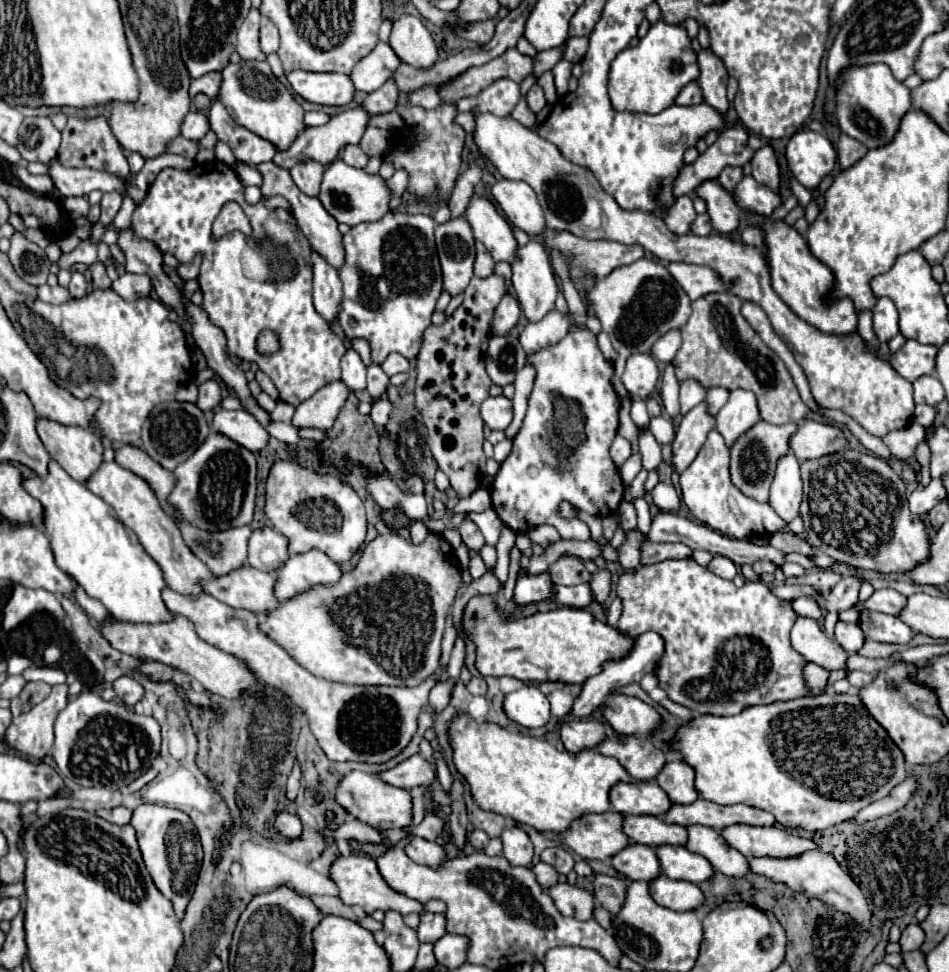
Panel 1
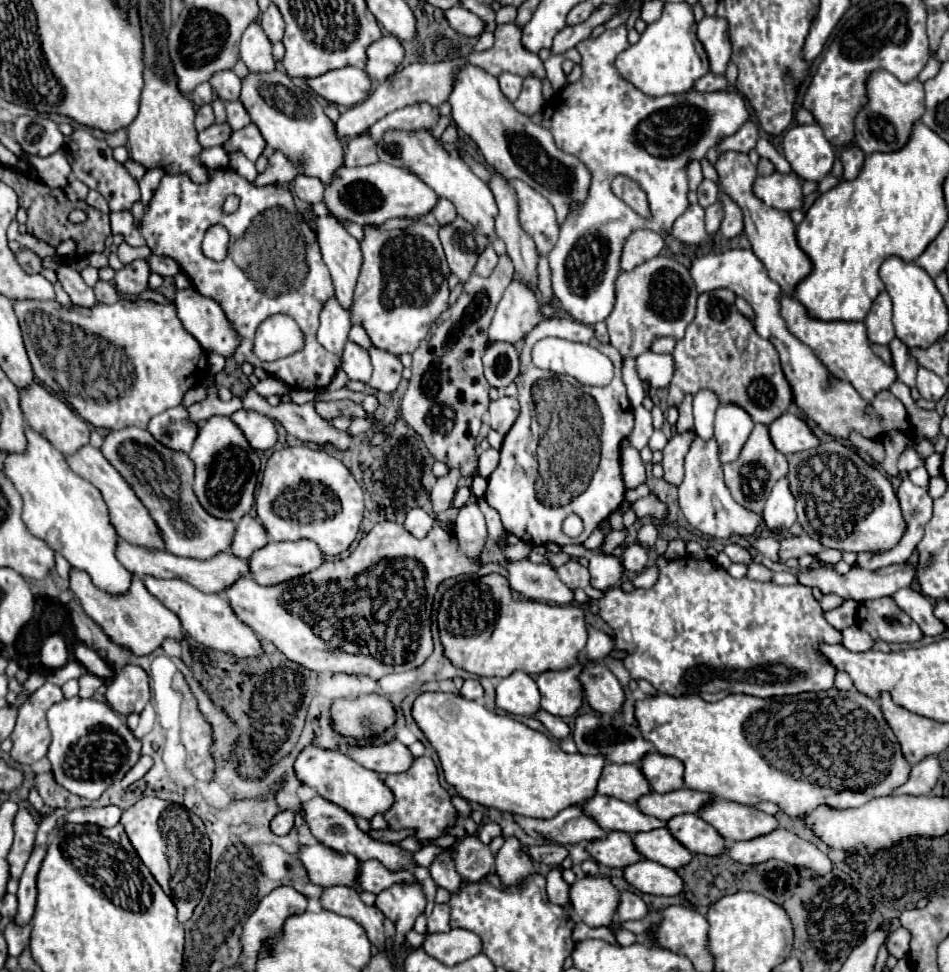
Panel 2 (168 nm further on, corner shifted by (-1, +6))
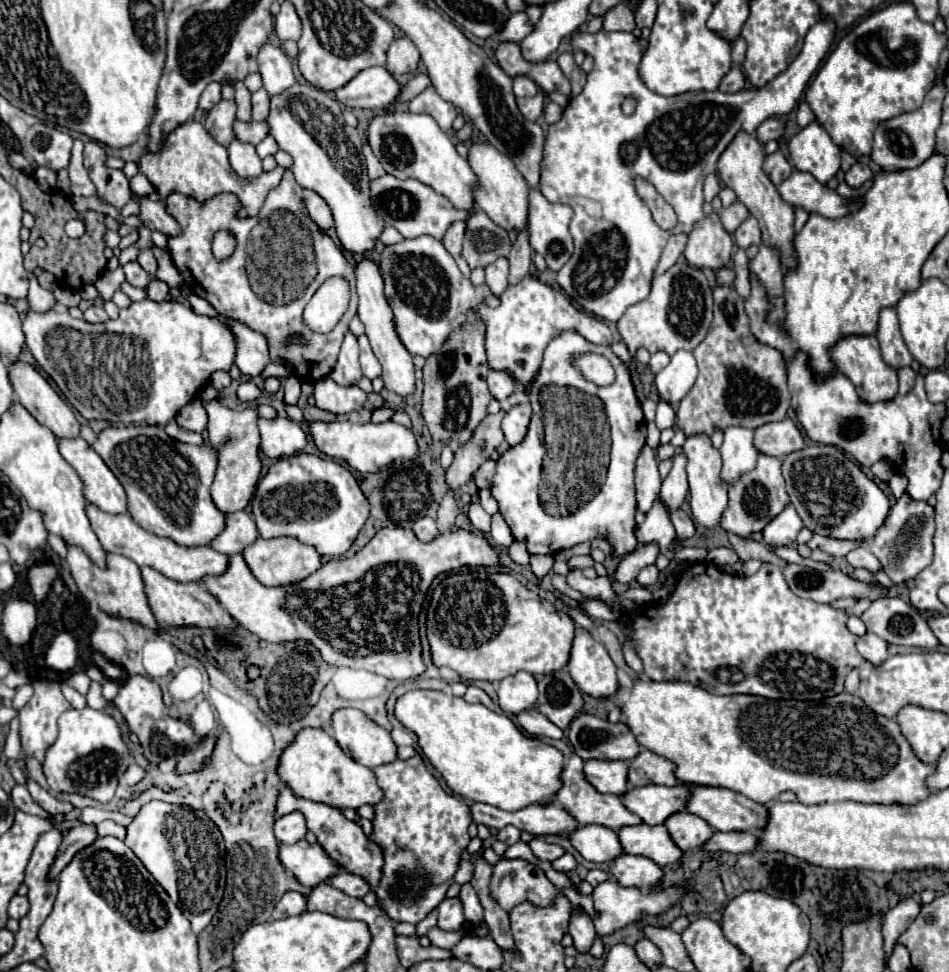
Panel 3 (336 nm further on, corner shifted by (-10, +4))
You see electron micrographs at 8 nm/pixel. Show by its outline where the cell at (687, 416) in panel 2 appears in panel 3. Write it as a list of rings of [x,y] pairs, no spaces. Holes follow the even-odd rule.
[[[695,434],[687,438],[683,444],[683,452],[687,454],[687,476],[689,476],[689,494],[691,494],[691,512],[693,520],[701,524],[703,528],[715,528],[719,526],[719,518],[723,510],[727,510],[729,502],[729,488],[727,482],[721,480],[721,454],[717,448],[713,448],[711,438],[707,434]]]

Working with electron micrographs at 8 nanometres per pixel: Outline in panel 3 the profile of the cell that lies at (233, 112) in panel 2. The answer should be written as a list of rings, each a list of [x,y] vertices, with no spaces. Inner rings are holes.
[[[261,88],[261,90],[253,92],[253,98],[251,98],[251,102],[253,102],[251,120],[255,120],[255,122],[261,122],[261,120],[265,120],[265,118],[269,116],[269,94],[265,92],[265,88]]]

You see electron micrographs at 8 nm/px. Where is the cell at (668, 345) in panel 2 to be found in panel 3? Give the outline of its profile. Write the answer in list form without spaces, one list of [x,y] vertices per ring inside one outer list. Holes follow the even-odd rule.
[[[655,352],[653,356],[651,356],[651,362],[649,362],[649,368],[657,374],[661,368],[665,368],[667,366],[667,362],[669,362],[669,354],[667,352]]]

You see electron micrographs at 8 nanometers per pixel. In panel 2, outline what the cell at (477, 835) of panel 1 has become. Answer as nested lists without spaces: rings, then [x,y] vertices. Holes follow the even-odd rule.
[[[486,822],[486,824],[480,828],[480,832],[478,832],[478,838],[480,838],[480,842],[484,842],[484,844],[490,844],[490,840],[496,838],[496,836],[502,836],[502,828],[500,828],[498,824],[494,824],[494,822]]]

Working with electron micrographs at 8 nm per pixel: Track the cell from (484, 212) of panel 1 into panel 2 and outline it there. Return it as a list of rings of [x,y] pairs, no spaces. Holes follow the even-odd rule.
[[[390,130],[382,136],[380,142],[376,142],[376,154],[378,160],[416,174],[440,198],[450,200],[458,216],[468,220],[478,232],[494,236],[494,212],[498,212],[498,208],[490,188],[460,158],[452,158],[428,130]]]

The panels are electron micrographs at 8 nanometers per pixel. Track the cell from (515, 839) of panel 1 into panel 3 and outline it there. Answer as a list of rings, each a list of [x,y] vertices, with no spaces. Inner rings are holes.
[[[501,858],[493,866],[491,894],[507,912],[519,902],[533,902],[537,906],[549,906],[557,894],[557,888],[547,880],[541,868],[525,860]]]

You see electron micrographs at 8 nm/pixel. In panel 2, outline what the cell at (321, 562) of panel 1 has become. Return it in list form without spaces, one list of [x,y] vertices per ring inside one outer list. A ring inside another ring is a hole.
[[[304,538],[296,542],[268,542],[248,558],[250,572],[262,586],[274,586],[304,576],[322,562],[320,548]]]

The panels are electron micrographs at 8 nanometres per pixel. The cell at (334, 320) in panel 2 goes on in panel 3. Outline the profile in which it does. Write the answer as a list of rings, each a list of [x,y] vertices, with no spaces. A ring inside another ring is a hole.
[[[353,332],[345,334],[337,366],[333,368],[329,378],[333,378],[341,386],[351,386],[351,384],[355,384],[361,378],[359,346],[357,346],[357,336]]]

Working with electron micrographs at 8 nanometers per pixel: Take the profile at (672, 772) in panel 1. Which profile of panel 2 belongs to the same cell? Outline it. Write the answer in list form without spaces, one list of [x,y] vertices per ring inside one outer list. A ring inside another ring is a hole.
[[[648,752],[642,762],[640,770],[648,780],[654,792],[670,792],[674,788],[682,788],[682,762],[670,756],[662,756],[658,752]]]

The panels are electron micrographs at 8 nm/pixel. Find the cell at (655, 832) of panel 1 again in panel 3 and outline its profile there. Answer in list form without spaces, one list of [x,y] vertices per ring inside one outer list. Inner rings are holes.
[[[573,754],[567,762],[565,762],[565,770],[563,770],[563,788],[557,792],[555,800],[567,808],[573,818],[577,818],[579,826],[587,826],[587,824],[599,824],[599,826],[607,826],[611,830],[619,830],[623,826],[637,826],[641,824],[641,818],[637,814],[633,814],[631,810],[627,810],[621,802],[619,796],[615,794],[601,794],[597,792],[585,778],[583,774],[583,758],[579,758],[577,754]]]

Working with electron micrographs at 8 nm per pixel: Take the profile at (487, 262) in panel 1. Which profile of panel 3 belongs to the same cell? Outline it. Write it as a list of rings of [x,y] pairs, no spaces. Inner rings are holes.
[[[497,258],[485,268],[487,274],[487,286],[493,294],[501,294],[507,288],[507,274],[509,274],[509,262],[507,258]]]

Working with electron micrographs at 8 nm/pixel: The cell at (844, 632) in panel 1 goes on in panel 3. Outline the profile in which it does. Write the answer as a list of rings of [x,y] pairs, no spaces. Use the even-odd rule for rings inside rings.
[[[867,632],[857,640],[857,650],[859,654],[869,660],[871,664],[881,664],[889,654],[887,654],[887,642],[883,642],[879,636]]]

